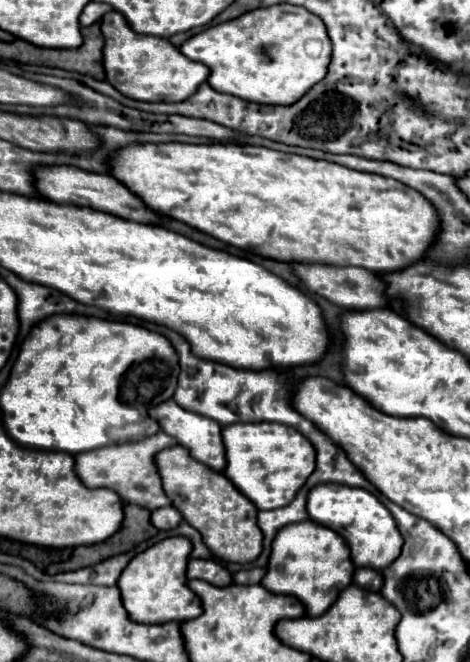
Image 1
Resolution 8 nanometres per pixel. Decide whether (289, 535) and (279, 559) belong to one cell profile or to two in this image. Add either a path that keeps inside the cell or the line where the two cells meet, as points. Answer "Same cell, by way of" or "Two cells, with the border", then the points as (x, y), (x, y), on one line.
Same cell, by way of (282, 547)

